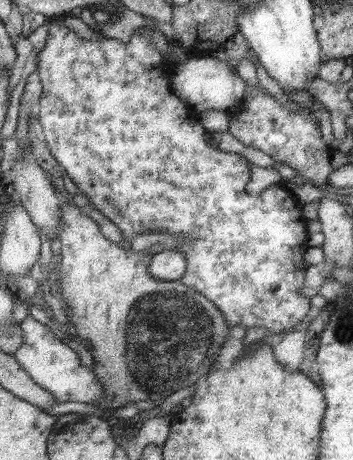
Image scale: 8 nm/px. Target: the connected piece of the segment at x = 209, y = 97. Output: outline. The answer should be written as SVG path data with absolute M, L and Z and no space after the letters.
M189 58L179 61L170 75L170 89L180 98L180 101L188 102L188 105L197 112L205 109L216 111L236 112L240 102L244 100L244 81L238 79L237 71L227 62L220 63L215 58Z

